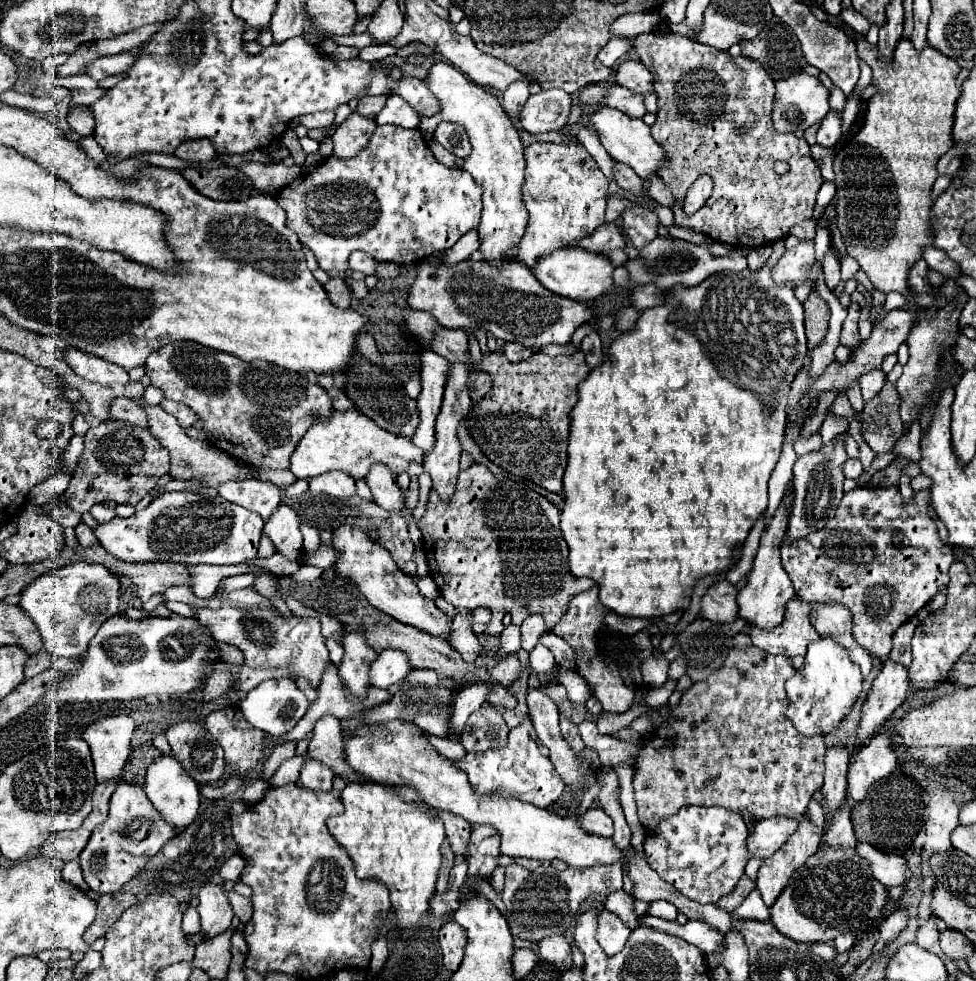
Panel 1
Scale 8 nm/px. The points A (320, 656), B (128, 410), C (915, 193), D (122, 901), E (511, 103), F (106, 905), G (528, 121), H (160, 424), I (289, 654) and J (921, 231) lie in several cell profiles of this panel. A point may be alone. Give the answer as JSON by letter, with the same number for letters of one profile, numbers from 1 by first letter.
{"A":1,"B":2,"C":3,"D":4,"E":5,"F":4,"G":6,"H":7,"I":1,"J":3}

